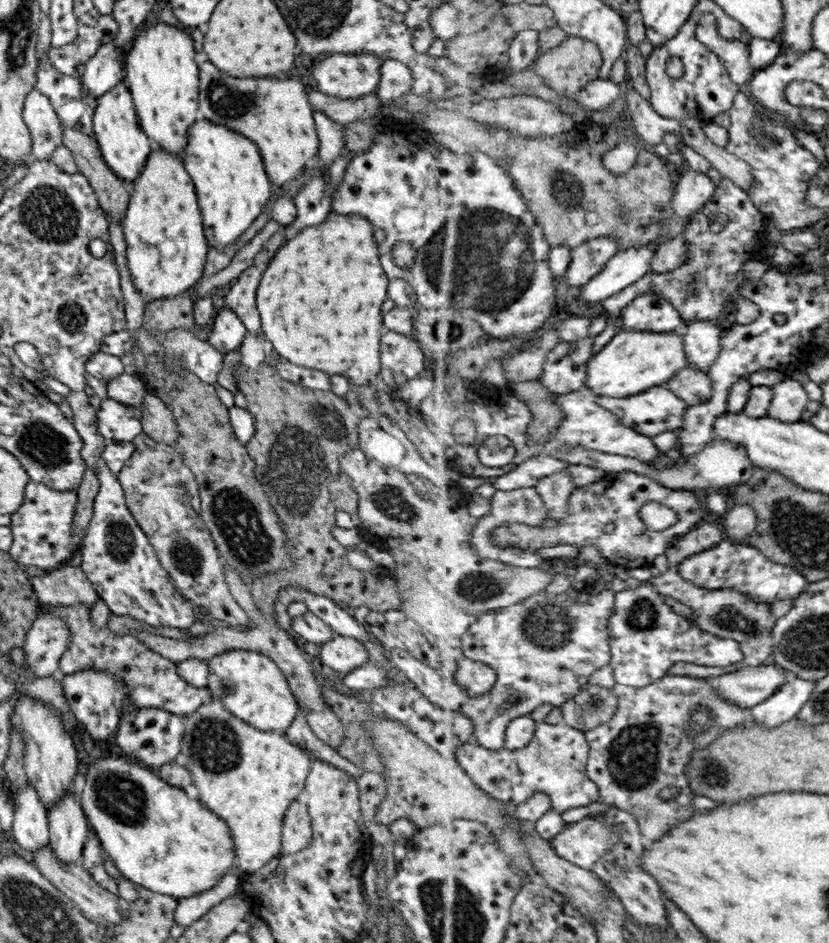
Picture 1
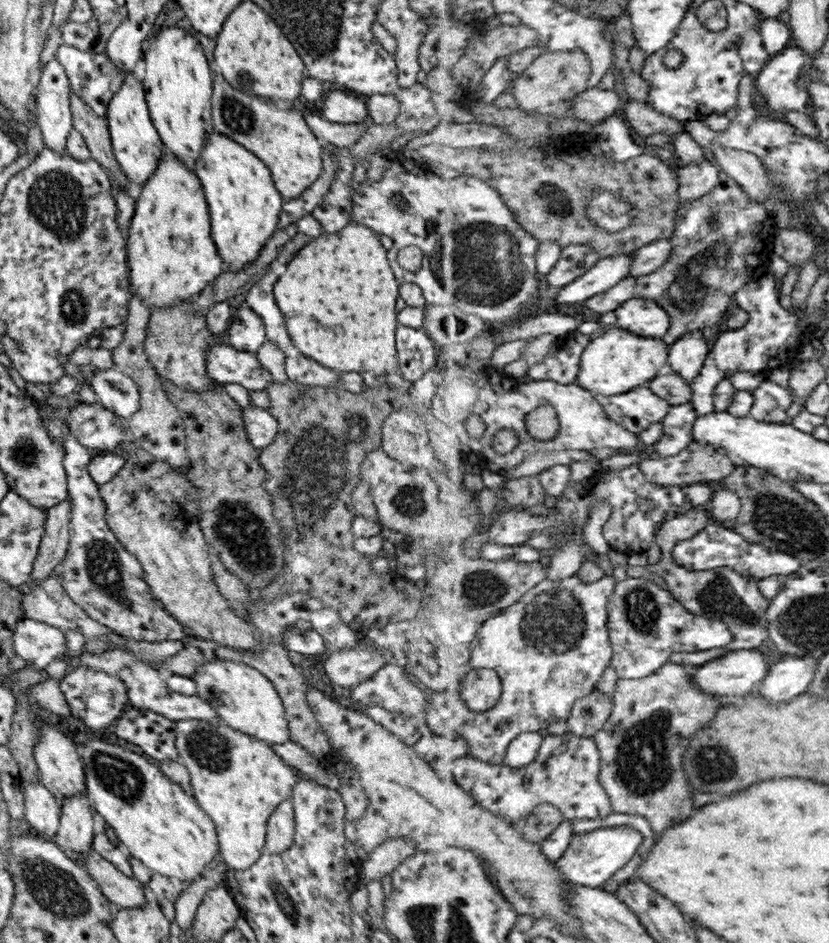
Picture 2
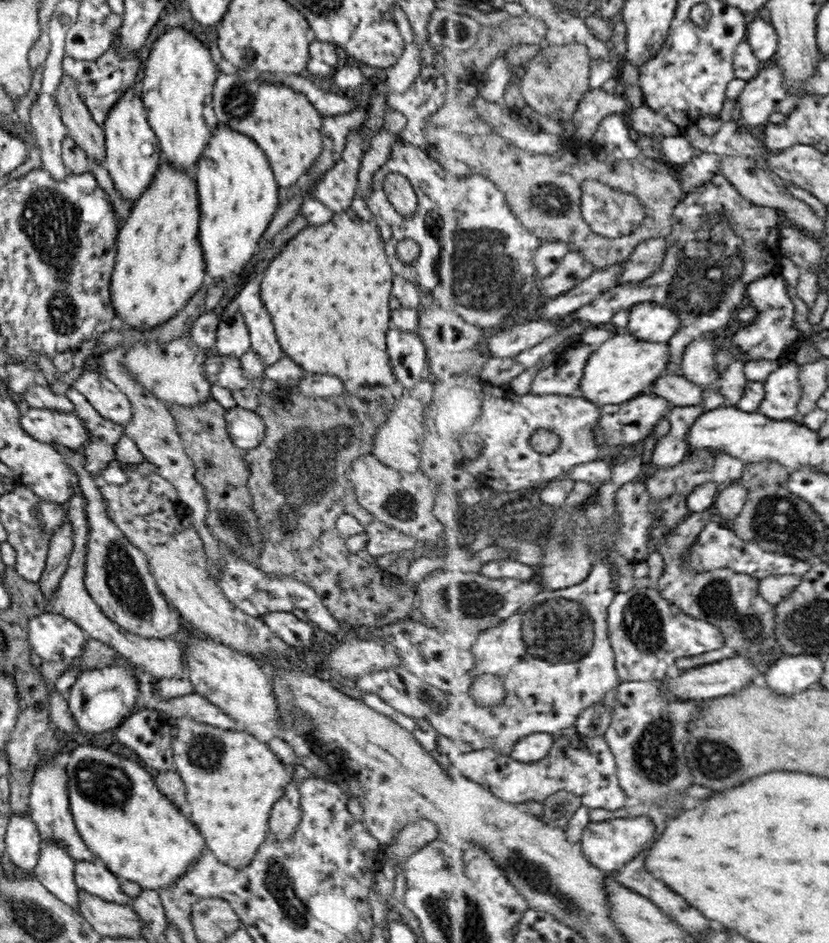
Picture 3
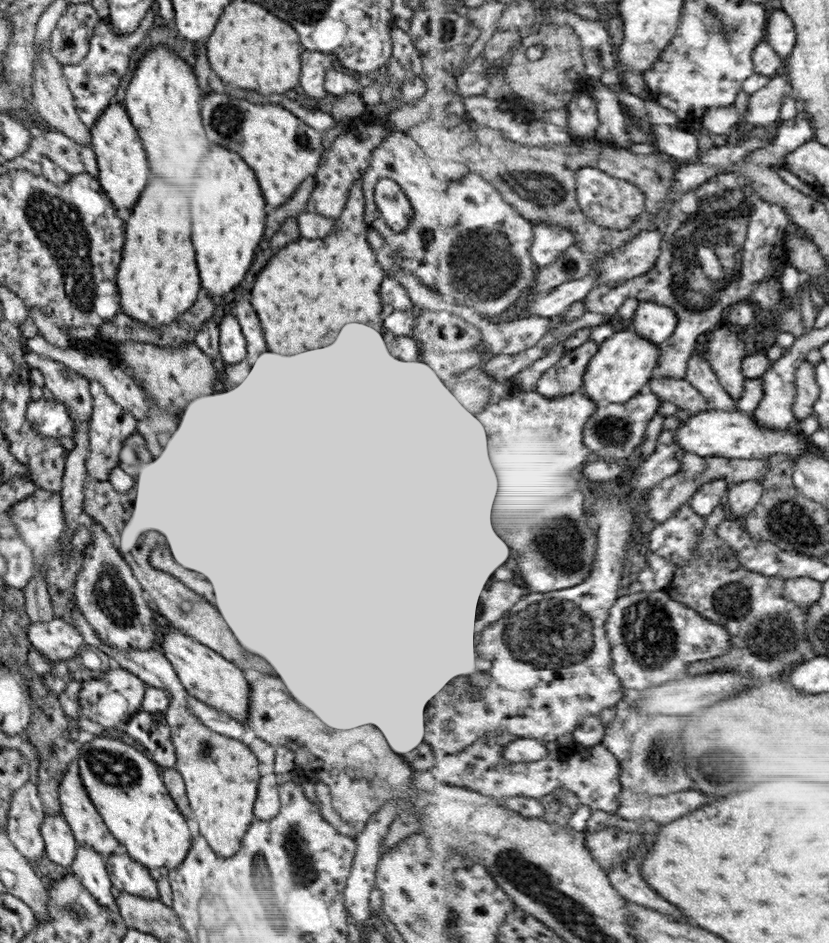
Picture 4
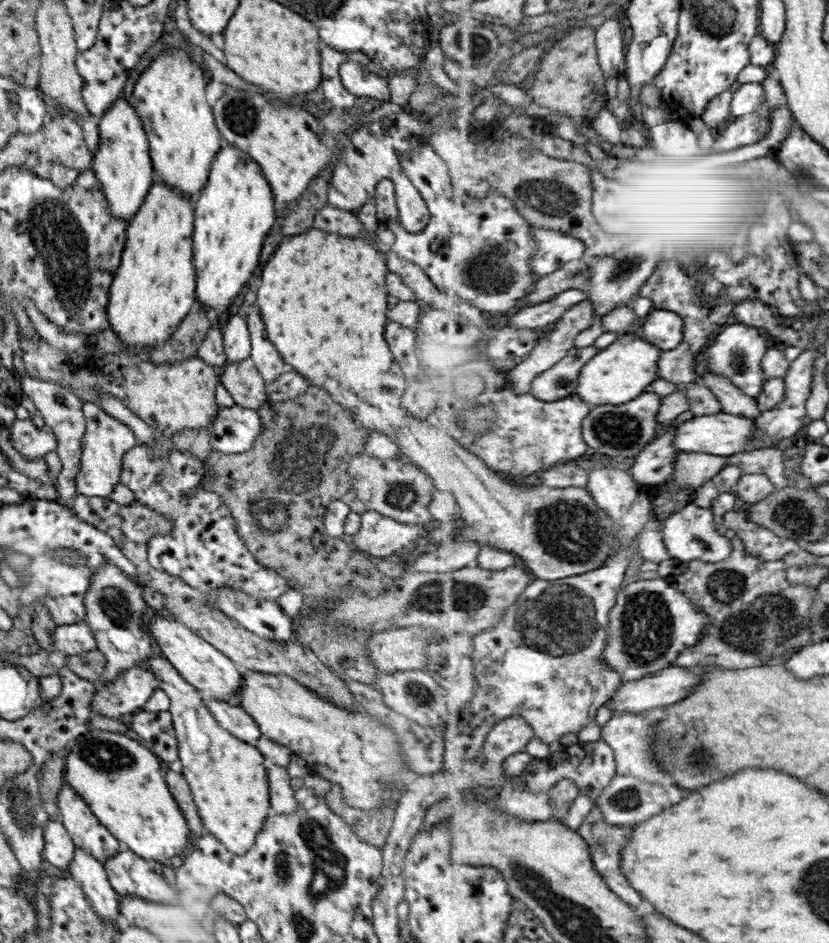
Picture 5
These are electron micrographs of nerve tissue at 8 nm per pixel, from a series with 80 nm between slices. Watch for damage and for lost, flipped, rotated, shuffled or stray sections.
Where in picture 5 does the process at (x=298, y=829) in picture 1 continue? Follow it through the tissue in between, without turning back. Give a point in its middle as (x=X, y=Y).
(x=282, y=800)

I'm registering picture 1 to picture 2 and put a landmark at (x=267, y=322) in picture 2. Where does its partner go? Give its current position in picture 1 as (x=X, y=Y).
(x=246, y=323)

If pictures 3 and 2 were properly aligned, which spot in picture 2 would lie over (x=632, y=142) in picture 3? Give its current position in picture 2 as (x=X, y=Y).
(x=635, y=139)

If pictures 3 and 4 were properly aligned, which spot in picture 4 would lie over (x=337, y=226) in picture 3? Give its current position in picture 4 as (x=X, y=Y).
(x=327, y=239)

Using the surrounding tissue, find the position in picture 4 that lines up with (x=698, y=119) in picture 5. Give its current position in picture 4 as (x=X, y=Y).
(x=700, y=123)

